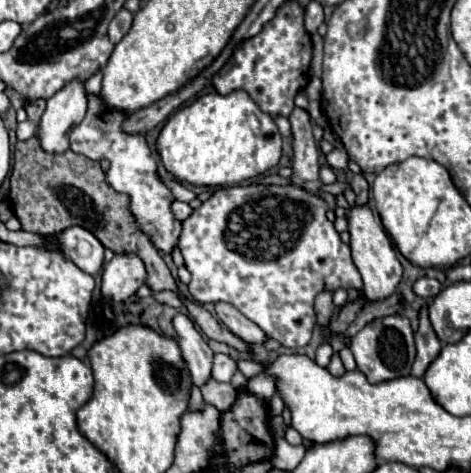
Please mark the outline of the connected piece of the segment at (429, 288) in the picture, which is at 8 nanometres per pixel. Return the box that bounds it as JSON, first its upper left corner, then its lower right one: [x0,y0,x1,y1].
[413,276,441,300]

